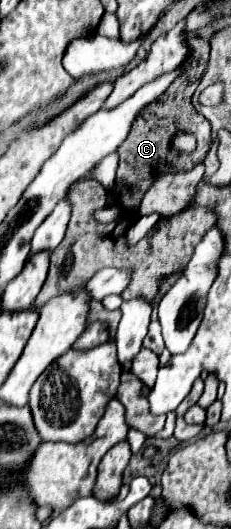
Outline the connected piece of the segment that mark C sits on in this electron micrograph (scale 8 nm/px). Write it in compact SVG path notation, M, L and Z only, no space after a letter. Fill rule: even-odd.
M190 37L190 53L188 57L184 59L182 65L186 65L186 69L182 69L180 77L176 81L170 83L170 87L164 91L162 97L158 97L154 103L146 105L138 117L134 119L132 123L132 129L128 133L128 137L124 139L124 145L120 145L116 149L118 157L120 157L120 163L118 163L118 173L116 173L116 179L122 179L124 187L120 191L121 204L124 209L137 210L141 203L144 193L148 190L148 187L152 187L158 171L164 175L164 173L178 173L178 171L184 171L184 169L190 169L194 167L196 163L200 163L206 155L206 151L210 149L212 145L212 137L210 137L210 123L204 119L204 117L196 117L194 115L194 107L192 107L192 101L190 101L190 93L192 93L192 87L198 83L198 79L202 77L204 73L204 65L208 61L208 53L210 53L210 43L208 39L204 37ZM176 131L188 131L188 133L194 133L198 137L198 147L194 153L190 155L178 155L178 153L172 153L172 137Z

